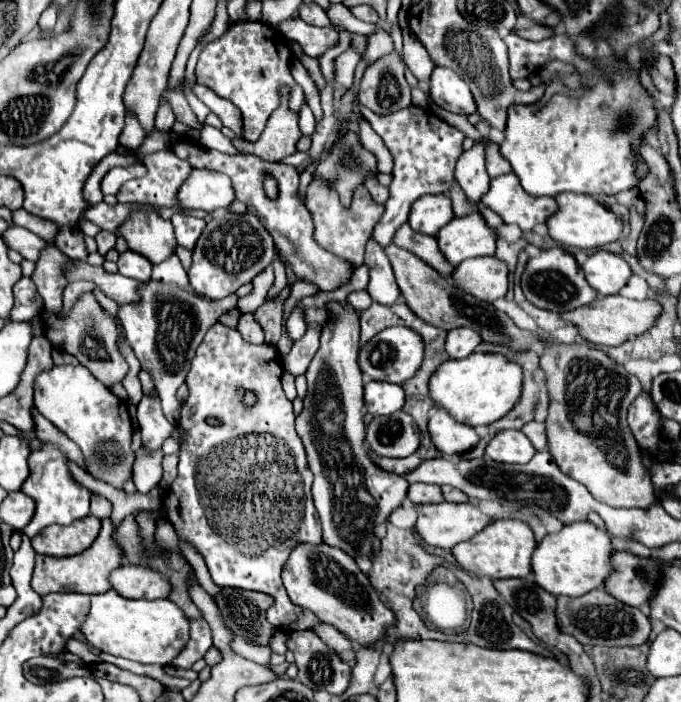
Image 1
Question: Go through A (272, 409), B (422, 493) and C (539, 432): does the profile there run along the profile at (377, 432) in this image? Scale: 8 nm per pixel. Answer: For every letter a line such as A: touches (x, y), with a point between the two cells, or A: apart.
A: apart
B: apart
C: apart

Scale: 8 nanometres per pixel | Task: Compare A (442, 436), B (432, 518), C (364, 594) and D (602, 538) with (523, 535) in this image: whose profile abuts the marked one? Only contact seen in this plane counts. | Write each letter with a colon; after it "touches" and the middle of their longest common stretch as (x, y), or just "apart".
A: apart
B: touches (471, 537)
C: apart
D: touches (531, 560)

